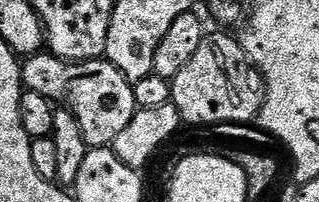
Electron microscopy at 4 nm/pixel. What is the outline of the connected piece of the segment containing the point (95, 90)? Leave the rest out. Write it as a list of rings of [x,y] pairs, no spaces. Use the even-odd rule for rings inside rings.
[[[36,54],[22,61],[21,80],[30,91],[43,95],[48,101],[62,106],[75,116],[88,149],[114,145],[117,134],[125,130],[125,126],[135,117],[137,111],[135,92],[131,89],[134,88],[132,81],[127,80],[125,74],[121,74],[121,70],[117,70],[117,66],[113,66],[105,58],[72,62],[50,54]]]

